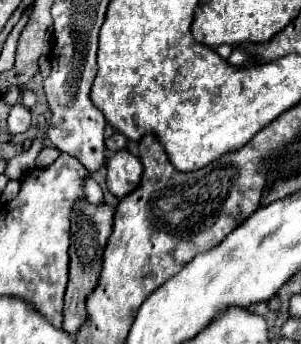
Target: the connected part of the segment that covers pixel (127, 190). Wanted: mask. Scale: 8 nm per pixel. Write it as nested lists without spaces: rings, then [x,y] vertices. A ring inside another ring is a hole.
[[[119,150],[115,152],[113,158],[107,160],[107,186],[109,192],[119,200],[131,194],[139,186],[141,174],[143,174],[143,164],[129,150]]]

